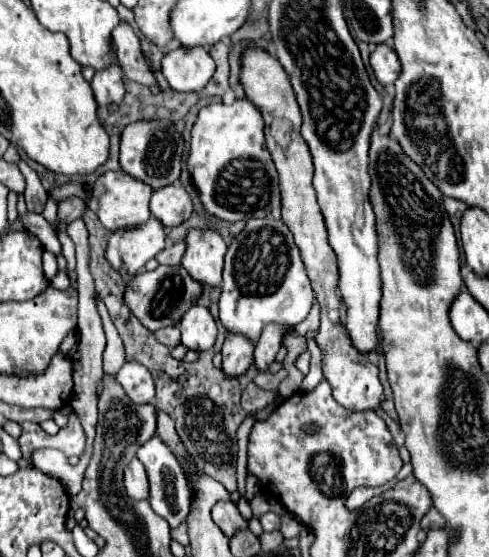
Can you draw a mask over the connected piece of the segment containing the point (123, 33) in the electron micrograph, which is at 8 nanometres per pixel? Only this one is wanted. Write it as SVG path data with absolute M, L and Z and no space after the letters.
M120 23L114 31L112 31L112 41L116 47L116 55L118 55L118 63L124 71L124 75L132 81L138 81L142 85L158 85L154 73L150 71L146 57L142 53L140 47L140 39L134 33L134 29L128 23Z

